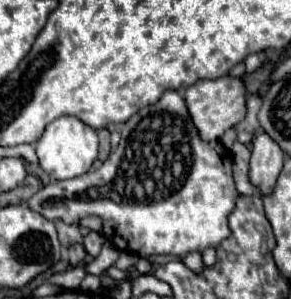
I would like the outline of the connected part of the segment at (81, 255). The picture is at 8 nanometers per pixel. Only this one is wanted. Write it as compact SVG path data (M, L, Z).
M72 244L72 246L68 248L68 258L70 258L70 264L72 264L72 266L84 262L84 258L86 258L86 248L84 248L84 244Z

